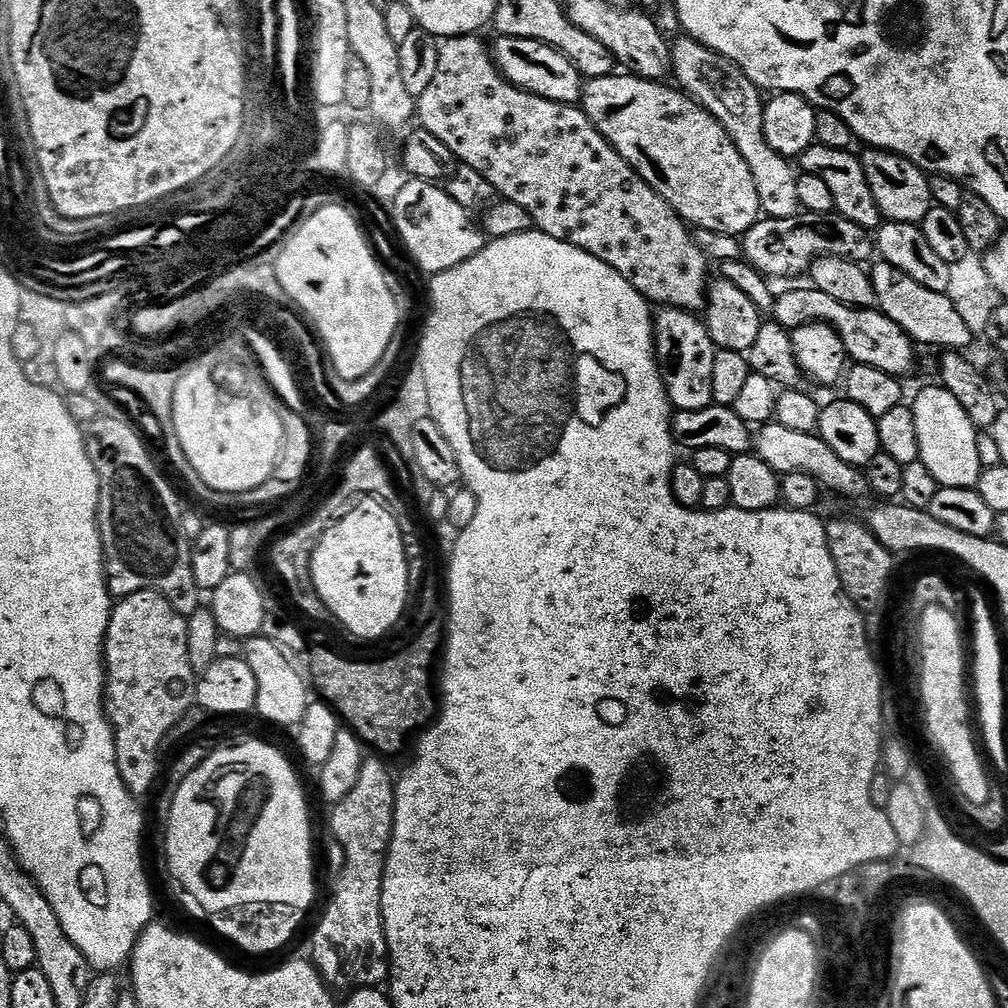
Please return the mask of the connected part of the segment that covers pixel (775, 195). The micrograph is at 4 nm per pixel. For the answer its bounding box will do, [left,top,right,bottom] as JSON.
[671,34,801,220]

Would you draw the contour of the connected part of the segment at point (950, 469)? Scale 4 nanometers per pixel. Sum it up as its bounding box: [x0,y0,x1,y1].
[910,386,982,488]

